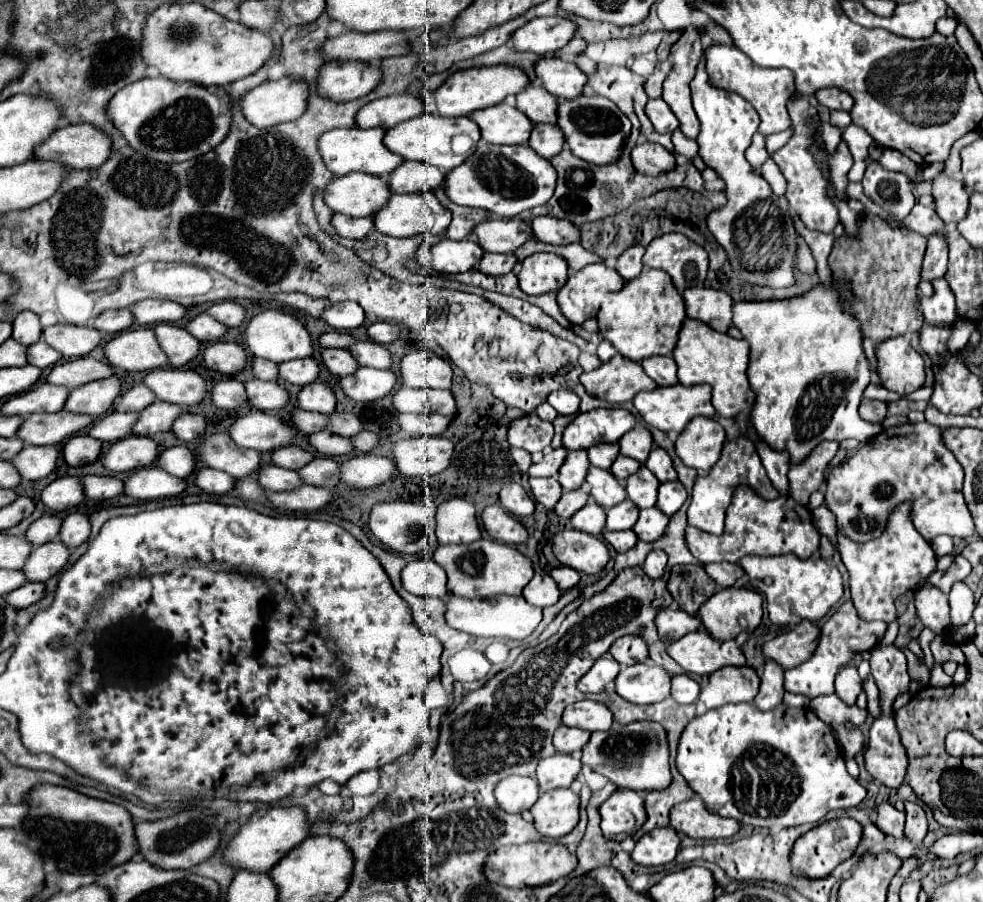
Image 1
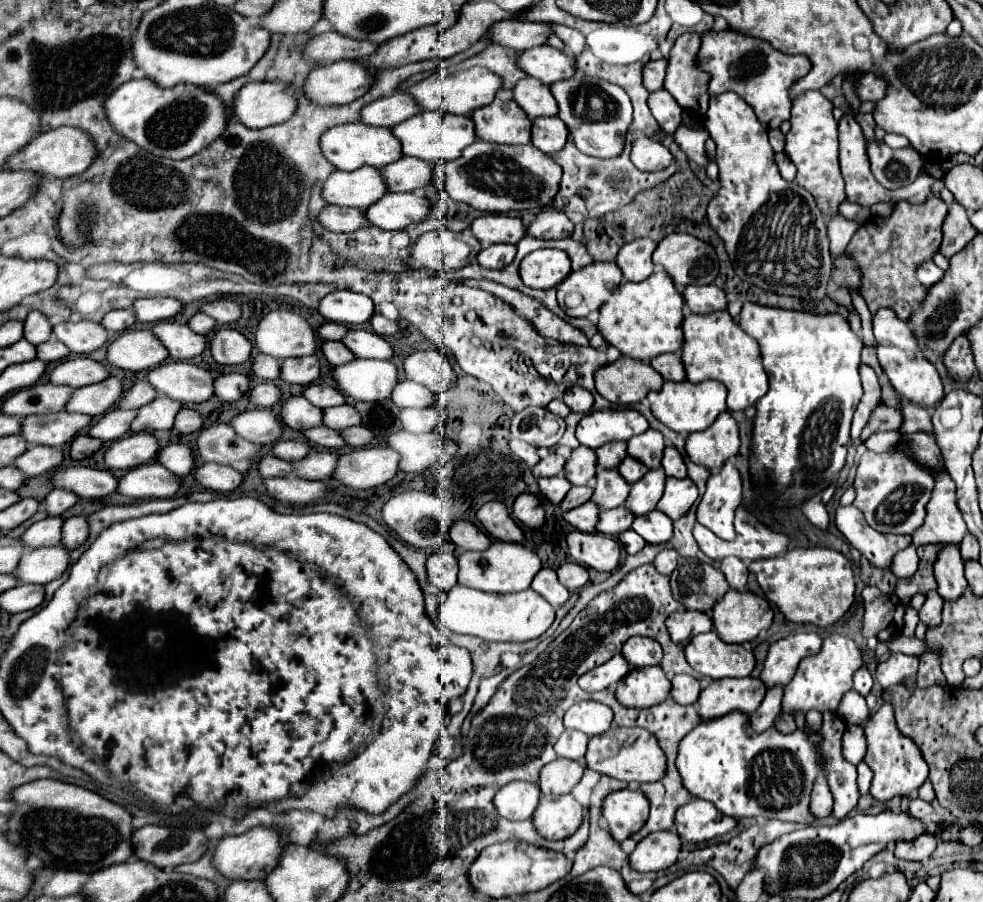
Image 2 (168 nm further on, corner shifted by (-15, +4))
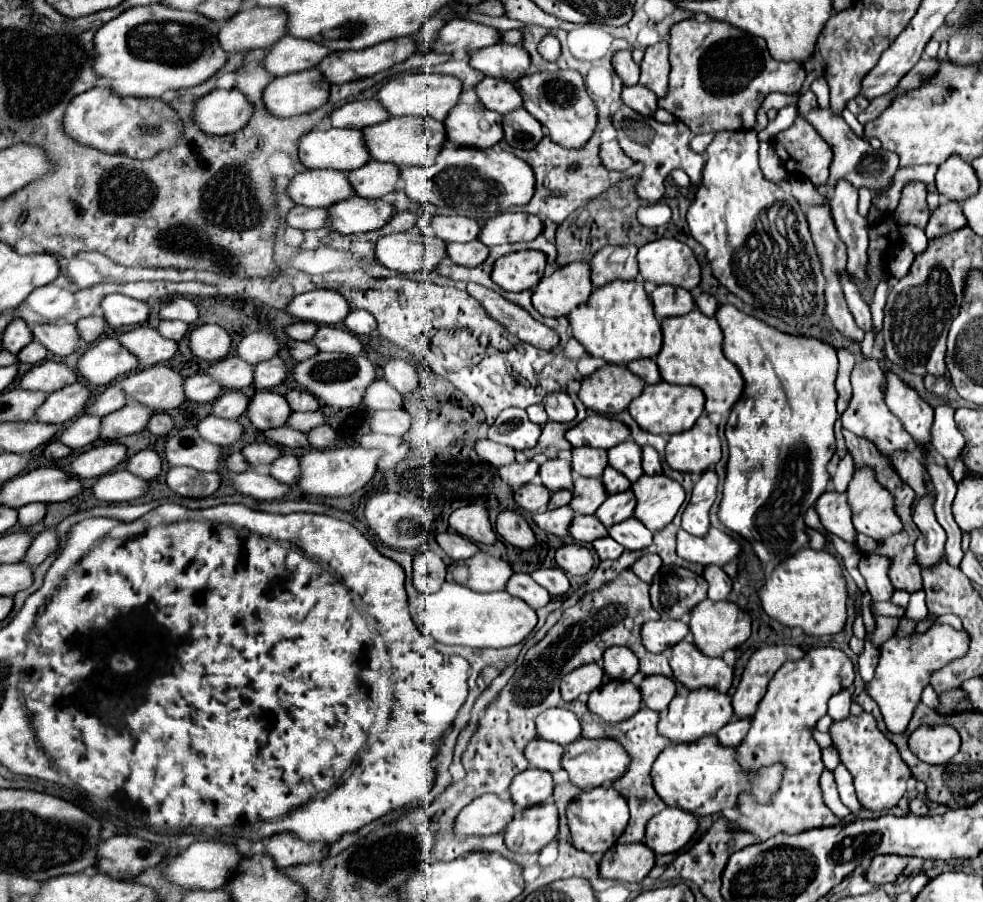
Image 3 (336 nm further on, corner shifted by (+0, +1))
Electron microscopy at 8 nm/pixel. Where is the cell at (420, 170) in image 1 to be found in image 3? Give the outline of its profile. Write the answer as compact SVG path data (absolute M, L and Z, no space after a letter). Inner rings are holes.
M370 160L358 170L348 174L348 180L354 192L362 198L382 198L396 190L396 182L400 178L400 168L396 164Z

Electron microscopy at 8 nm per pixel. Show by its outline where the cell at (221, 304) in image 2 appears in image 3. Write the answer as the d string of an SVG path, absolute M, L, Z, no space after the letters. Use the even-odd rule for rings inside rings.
M176 296L160 306L160 318L162 320L182 320L186 324L196 324L200 318L200 308L182 296Z

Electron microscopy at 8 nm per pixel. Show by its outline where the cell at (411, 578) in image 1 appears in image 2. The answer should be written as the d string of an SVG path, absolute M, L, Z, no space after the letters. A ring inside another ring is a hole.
M437 551L427 559L429 581L443 593L457 583L457 559L449 551Z

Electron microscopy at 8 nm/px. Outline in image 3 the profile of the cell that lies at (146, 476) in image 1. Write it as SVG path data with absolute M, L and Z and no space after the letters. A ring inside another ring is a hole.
M116 470L110 474L104 474L96 486L92 488L92 494L110 504L122 504L138 500L148 492L148 482L140 480L138 476L132 476L128 470Z

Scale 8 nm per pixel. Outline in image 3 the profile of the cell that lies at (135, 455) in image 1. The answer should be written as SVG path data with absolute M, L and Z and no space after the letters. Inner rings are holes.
M104 444L94 446L72 460L72 474L78 478L96 478L112 472L118 464L126 460L124 444Z

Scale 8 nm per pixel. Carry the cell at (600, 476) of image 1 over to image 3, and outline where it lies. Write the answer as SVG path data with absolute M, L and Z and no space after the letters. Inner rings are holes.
M576 478L574 480L574 490L572 490L572 500L570 500L570 508L576 514L594 514L598 510L598 506L606 500L608 492L602 484L600 478L596 480L588 480L588 478Z

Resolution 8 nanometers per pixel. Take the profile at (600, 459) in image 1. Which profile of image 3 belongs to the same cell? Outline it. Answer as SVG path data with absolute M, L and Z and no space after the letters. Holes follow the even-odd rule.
M582 446L582 448L572 450L572 470L578 472L580 476L600 478L606 466L608 466L606 450L590 448L590 446Z

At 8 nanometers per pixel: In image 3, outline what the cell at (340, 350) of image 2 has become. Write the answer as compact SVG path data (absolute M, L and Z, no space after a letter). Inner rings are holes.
M290 340L288 342L288 348L290 348L292 358L298 360L298 362L304 362L304 360L316 356L316 352L318 352L318 348L312 342L296 342L296 340Z

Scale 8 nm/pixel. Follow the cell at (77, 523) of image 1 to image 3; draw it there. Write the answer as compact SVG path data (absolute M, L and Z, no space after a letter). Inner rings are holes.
M46 528L44 532L40 532L34 540L32 546L28 548L28 554L24 556L24 560L28 564L42 564L50 554L54 554L58 550L58 540L56 540L56 530L54 528Z

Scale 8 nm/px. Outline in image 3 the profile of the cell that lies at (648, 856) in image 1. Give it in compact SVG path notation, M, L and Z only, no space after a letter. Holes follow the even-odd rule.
M644 842L614 844L600 862L600 874L612 880L640 882L650 874L654 864L656 854Z

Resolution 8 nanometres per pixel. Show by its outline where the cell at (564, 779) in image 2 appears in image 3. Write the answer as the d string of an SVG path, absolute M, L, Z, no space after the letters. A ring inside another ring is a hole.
M528 768L520 772L510 786L510 794L516 806L530 808L546 802L554 792L554 780L550 772L540 768Z

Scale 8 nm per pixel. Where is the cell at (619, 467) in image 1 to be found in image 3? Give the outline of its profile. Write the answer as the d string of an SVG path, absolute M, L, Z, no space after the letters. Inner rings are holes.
M608 466L608 468L604 470L604 474L602 474L602 482L604 482L604 486L606 486L608 494L624 492L624 490L628 490L628 488L632 486L632 482L630 482L624 474L616 472L612 466Z

